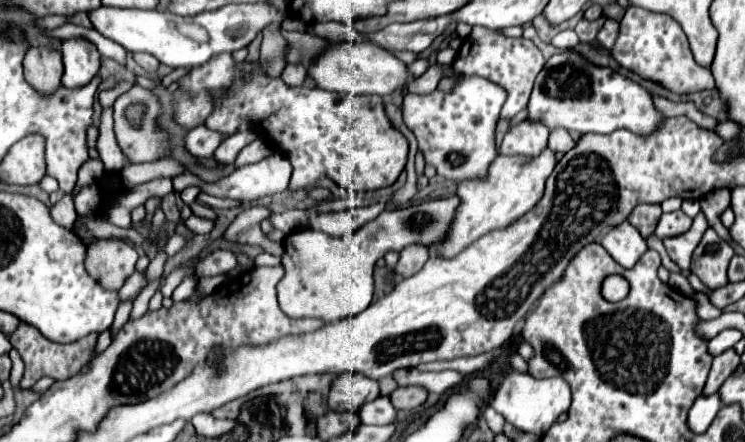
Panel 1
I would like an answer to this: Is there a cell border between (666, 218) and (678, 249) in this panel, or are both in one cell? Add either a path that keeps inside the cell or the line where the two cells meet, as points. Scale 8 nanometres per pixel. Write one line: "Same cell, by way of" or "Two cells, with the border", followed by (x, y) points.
Two cells, with the border (662, 240), (664, 238), (676, 237), (677, 235), (682, 235), (683, 233), (686, 233), (691, 228), (692, 218)

